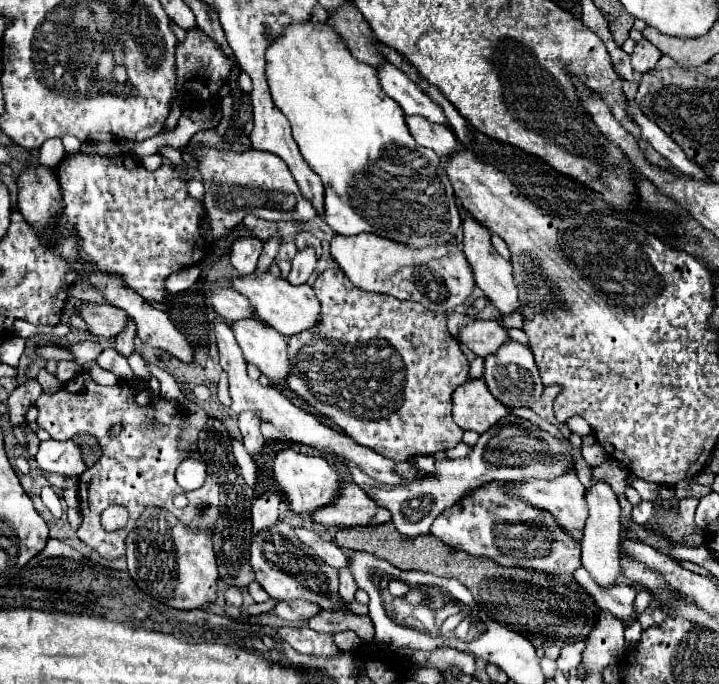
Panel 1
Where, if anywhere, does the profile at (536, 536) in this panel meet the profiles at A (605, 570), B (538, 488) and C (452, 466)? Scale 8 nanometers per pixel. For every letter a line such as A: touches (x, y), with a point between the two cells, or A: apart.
A: touches (581, 553)
B: touches (537, 507)
C: touches (460, 498)

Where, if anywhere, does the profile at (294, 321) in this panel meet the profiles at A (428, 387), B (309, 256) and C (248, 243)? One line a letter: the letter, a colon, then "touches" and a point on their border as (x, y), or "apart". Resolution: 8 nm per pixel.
A: touches (319, 314)
B: touches (295, 284)
C: touches (248, 274)

